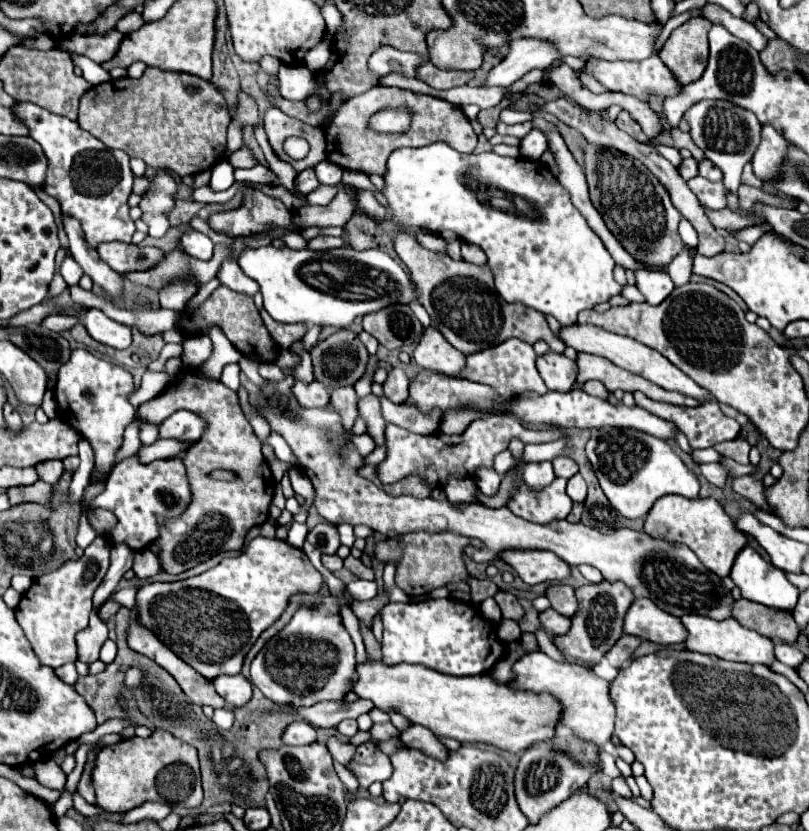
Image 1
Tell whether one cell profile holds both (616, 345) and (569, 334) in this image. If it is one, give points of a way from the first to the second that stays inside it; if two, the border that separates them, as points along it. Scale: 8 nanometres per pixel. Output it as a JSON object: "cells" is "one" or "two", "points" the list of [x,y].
{"cells":"one","points":[[593,339]]}

